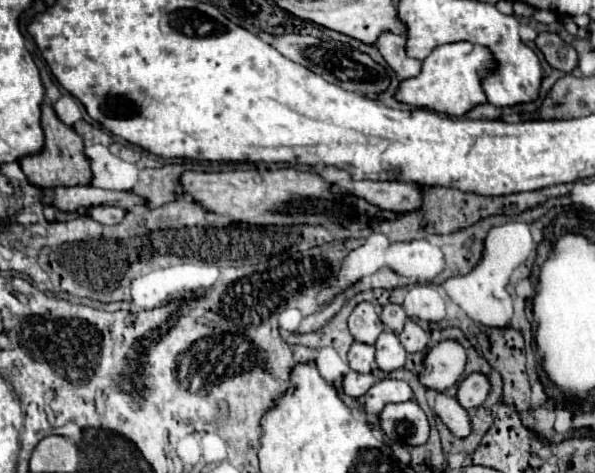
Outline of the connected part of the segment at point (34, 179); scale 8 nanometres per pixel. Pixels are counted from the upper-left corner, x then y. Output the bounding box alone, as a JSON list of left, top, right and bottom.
[19,103,91,187]

